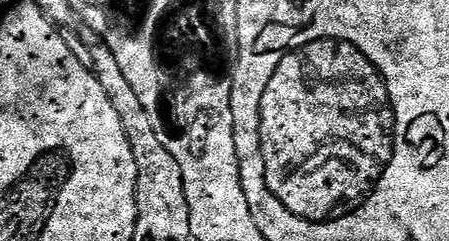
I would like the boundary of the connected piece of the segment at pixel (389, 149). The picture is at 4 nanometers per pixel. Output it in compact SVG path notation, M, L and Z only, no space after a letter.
M325 33L325 37L313 37L313 41L301 41L301 45L289 45L289 49L281 49L281 59L275 75L271 75L271 83L267 83L267 91L263 91L263 99L259 99L259 115L261 116L261 150L263 151L263 167L269 197L274 197L289 213L289 217L297 217L297 221L305 221L305 225L341 225L341 221L349 221L349 217L357 217L373 197L377 197L377 189L381 189L381 181L389 177L389 169L393 169L393 161L397 161L397 145L401 145L401 113L397 113L397 97L393 97L393 85L389 85L389 73L353 41L353 37L333 37L333 33Z

